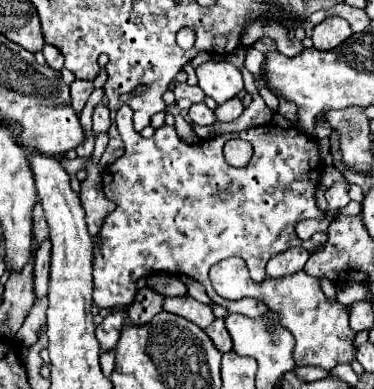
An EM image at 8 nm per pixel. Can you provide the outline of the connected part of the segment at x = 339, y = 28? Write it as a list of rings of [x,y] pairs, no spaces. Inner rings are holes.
[[[335,16],[325,18],[311,32],[313,46],[319,50],[331,50],[331,48],[339,46],[341,42],[345,42],[350,36],[352,36],[352,30],[349,23],[345,19]]]

